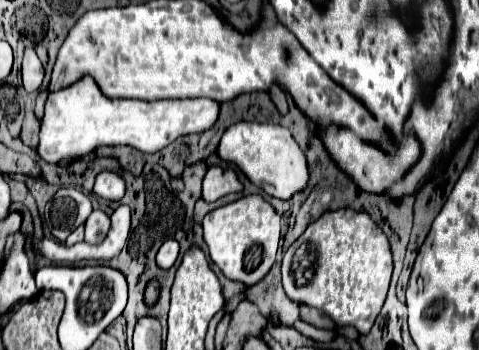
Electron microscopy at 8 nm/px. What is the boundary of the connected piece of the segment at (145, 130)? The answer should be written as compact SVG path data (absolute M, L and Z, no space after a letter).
M86 76L78 82L74 82L72 86L58 90L58 92L50 92L48 100L46 100L46 108L44 108L44 116L40 120L40 142L38 142L38 154L42 160L50 162L50 164L58 164L64 158L82 158L86 154L90 154L94 148L98 146L132 146L140 152L158 152L164 146L168 146L170 142L174 142L178 136L186 136L192 132L202 132L206 128L210 128L216 118L218 118L218 102L210 100L210 98L180 98L180 100L154 100L154 102L146 102L146 100L110 100L106 98L96 82Z

